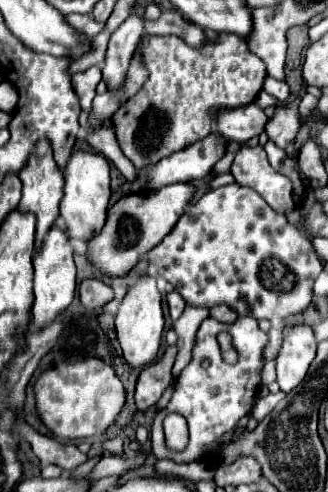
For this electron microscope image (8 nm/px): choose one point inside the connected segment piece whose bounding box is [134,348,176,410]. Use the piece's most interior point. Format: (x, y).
(150, 385)

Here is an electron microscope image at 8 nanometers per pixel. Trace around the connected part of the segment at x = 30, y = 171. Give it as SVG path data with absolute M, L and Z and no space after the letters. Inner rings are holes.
M48 140L36 142L36 152L32 152L32 160L28 160L28 164L20 170L20 180L22 180L22 200L20 200L18 208L22 212L36 214L36 220L38 220L36 222L36 248L38 248L38 244L42 242L46 232L52 228L54 220L60 216L58 204L62 200L62 186L64 186L62 172L58 168L58 164L54 162L52 146L48 144Z

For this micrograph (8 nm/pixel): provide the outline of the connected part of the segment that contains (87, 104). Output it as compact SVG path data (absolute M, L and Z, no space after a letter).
M92 66L86 72L74 74L72 76L72 88L80 98L80 106L86 114L92 112L92 100L94 100L94 88L96 84L102 80L102 72L100 66Z

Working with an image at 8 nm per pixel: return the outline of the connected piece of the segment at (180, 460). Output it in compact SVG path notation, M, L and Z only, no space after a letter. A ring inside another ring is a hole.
M206 318L202 322L202 326L198 328L198 334L196 334L192 360L176 378L176 388L174 388L168 406L162 412L158 412L154 418L150 438L152 438L152 454L156 456L156 460L168 458L176 464L186 464L186 462L194 462L194 460L206 460L210 456L208 446L218 442L226 432L230 432L238 424L238 420L242 416L246 416L248 410L252 408L252 402L256 400L256 390L260 386L260 374L264 368L266 344L268 344L268 334L258 328L258 322L254 318L238 318L230 326L220 324L218 320L212 320L212 318ZM218 332L228 332L232 336L232 346L238 352L236 364L228 364L222 358L222 348L216 340ZM202 358L210 360L208 368L200 366ZM172 412L182 414L190 428L190 442L188 442L186 450L180 454L170 452L162 444L162 420Z

